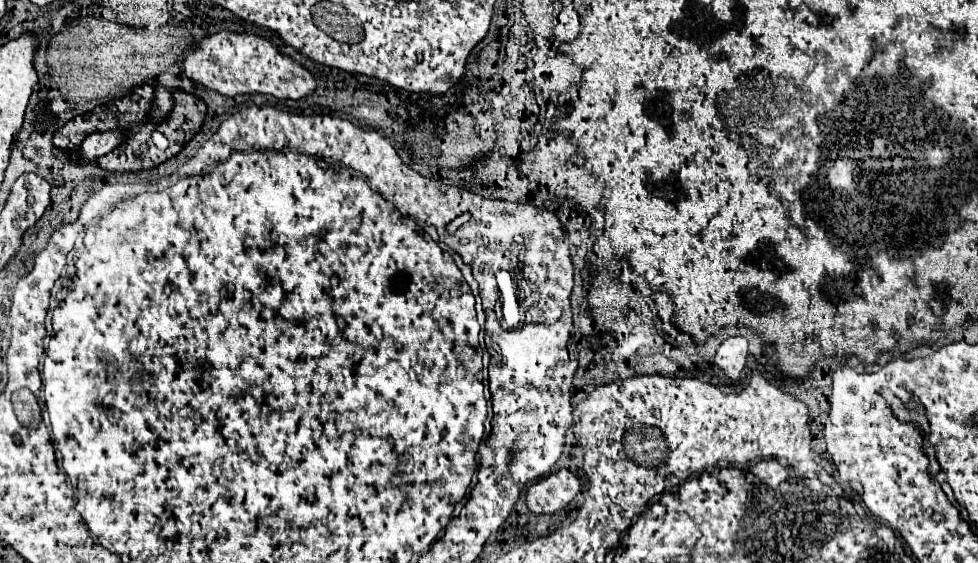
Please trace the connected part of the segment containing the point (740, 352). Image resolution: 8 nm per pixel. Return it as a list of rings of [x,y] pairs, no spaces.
[[[745,337],[725,339],[715,355],[715,363],[719,365],[719,369],[723,369],[723,373],[731,381],[737,381],[741,377],[745,359],[747,359],[747,339]]]

